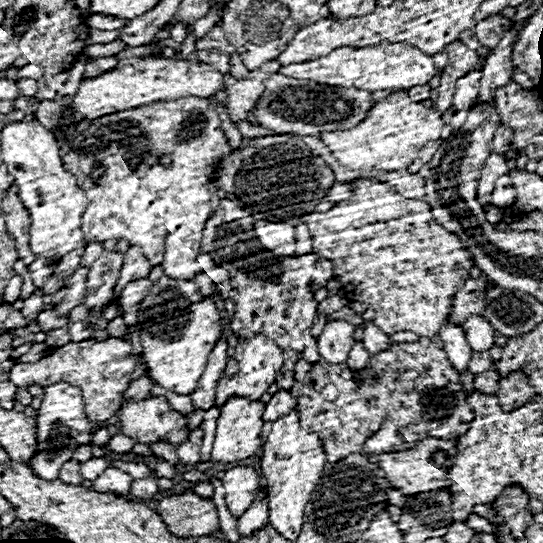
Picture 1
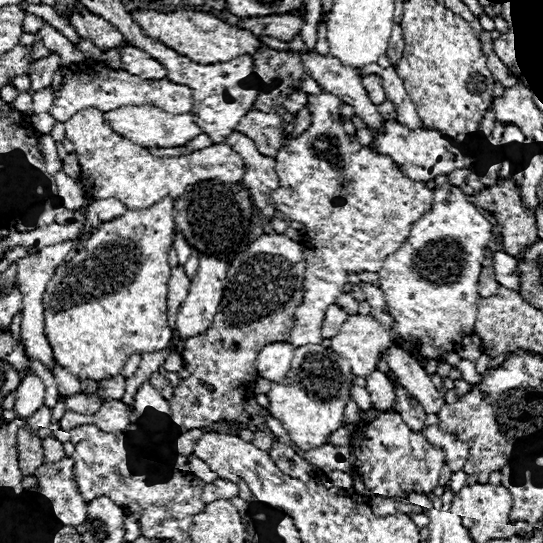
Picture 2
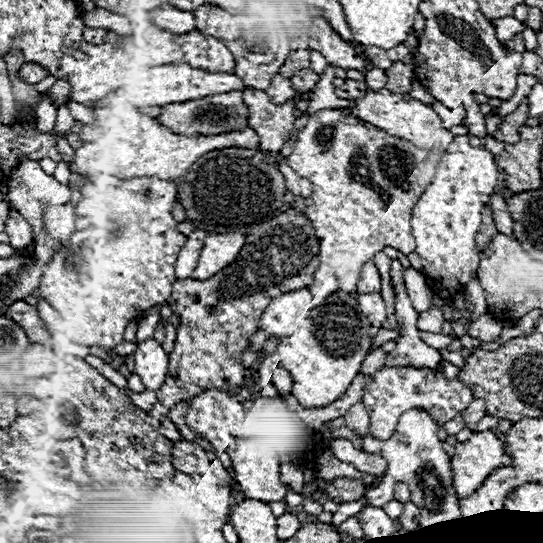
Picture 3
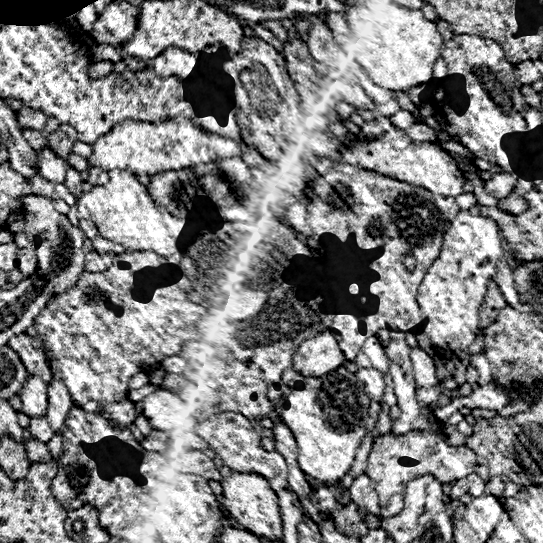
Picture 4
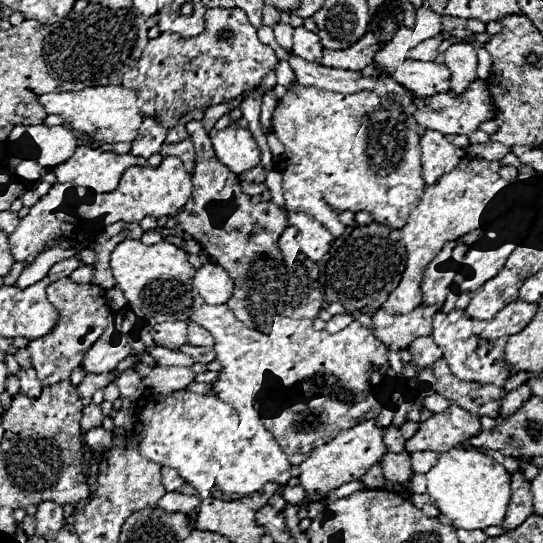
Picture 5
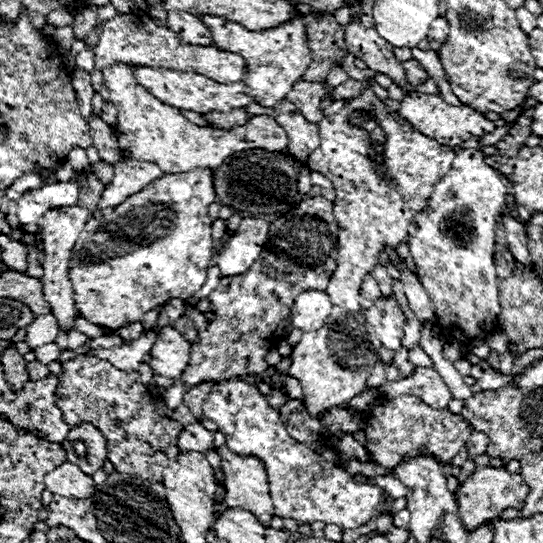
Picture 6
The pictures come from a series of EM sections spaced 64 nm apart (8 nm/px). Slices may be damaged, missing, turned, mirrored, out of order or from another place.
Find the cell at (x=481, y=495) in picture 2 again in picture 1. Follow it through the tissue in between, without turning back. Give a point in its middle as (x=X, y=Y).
(x=15, y=430)

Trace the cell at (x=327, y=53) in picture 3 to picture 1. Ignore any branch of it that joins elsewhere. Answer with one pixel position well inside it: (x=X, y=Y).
(x=196, y=5)

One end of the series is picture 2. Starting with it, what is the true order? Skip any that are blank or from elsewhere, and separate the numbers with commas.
2, 6, 5, 3, 4, 1

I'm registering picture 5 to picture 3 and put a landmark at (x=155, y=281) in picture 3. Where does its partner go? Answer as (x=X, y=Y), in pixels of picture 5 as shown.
(x=302, y=192)

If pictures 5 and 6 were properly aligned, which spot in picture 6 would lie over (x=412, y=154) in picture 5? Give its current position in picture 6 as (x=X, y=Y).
(x=137, y=203)

